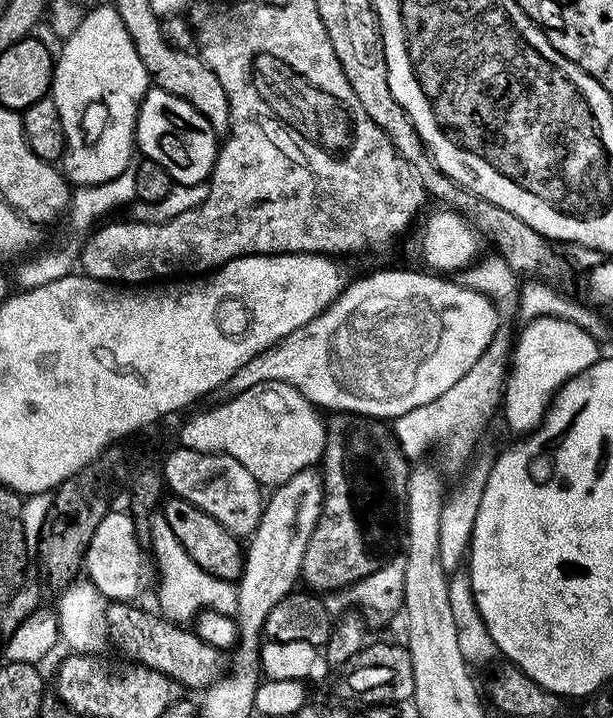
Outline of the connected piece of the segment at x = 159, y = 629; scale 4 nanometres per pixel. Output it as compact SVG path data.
M132 602L109 603L103 609L102 620L106 625L107 639L113 640L118 647L133 656L132 660L137 665L161 672L166 677L181 682L188 690L209 688L223 676L226 658L221 649L210 646L191 627L181 626L155 611L143 612L136 606Z

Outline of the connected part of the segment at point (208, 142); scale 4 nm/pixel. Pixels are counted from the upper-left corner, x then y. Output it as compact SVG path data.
M149 94L138 110L135 147L143 159L158 162L167 170L176 184L203 184L216 164L218 134L190 102L167 94Z

